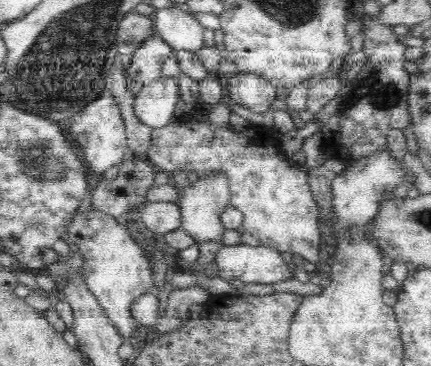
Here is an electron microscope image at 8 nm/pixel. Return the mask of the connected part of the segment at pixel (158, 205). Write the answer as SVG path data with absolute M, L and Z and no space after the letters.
M147 202L140 210L140 225L151 235L164 235L180 228L181 213L177 202Z

